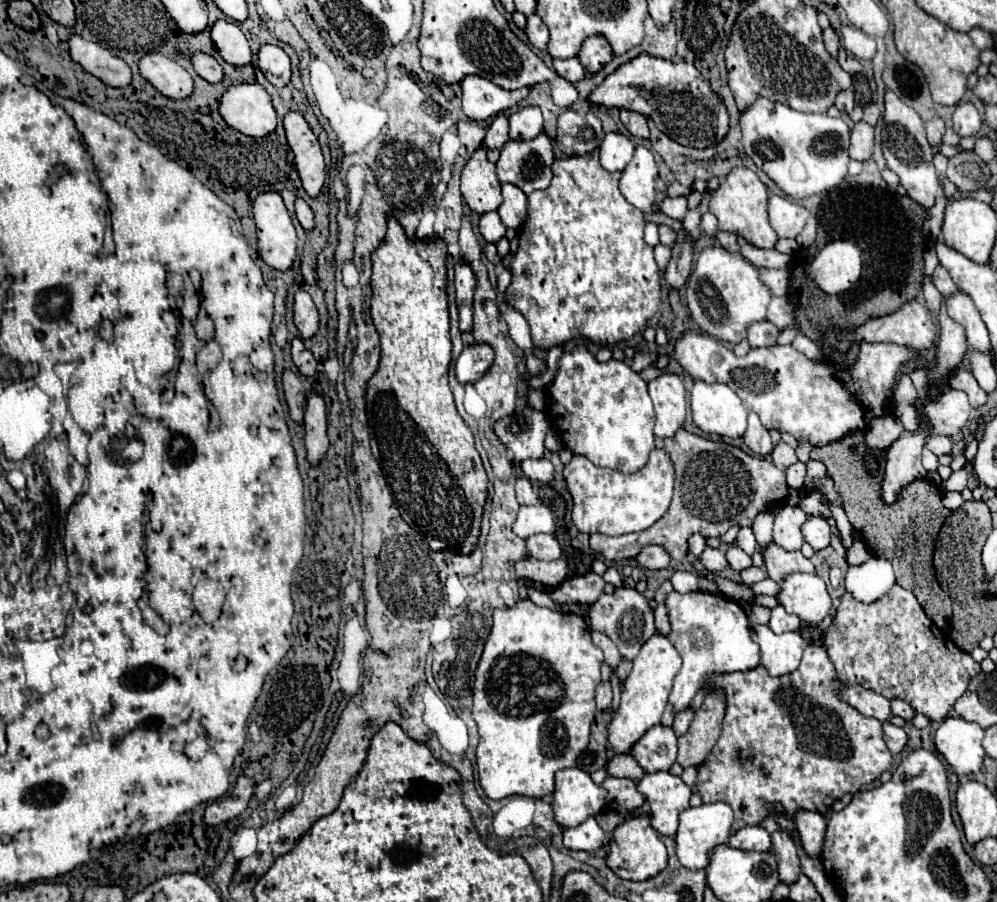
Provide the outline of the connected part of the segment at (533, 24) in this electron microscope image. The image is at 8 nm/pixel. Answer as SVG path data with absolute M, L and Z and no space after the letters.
M531 14L527 16L527 26L525 26L525 34L529 38L529 42L539 48L539 50L545 50L547 46L547 40L549 40L549 32L547 32L547 26L541 22L541 18L537 14Z

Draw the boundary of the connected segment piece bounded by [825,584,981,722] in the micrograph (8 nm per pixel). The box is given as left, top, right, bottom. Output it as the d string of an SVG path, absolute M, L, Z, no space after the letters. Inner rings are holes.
M895 584L893 590L889 590L885 596L881 596L881 600L875 600L873 604L861 604L859 600L853 600L849 592L845 592L841 596L837 616L825 634L825 646L839 680L863 684L865 688L871 688L889 700L905 700L915 712L923 714L931 722L945 720L957 698L965 694L969 680L981 672L981 666L967 652L961 652L947 632L933 624L933 620L923 612L915 594L901 588L899 584Z

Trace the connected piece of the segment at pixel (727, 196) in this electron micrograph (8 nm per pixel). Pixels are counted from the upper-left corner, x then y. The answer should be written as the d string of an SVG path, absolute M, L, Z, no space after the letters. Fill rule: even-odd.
M735 168L727 178L721 182L721 186L713 192L709 200L709 212L713 212L719 220L719 230L731 232L735 236L745 238L747 244L755 248L773 248L777 242L775 230L769 226L767 220L767 188L757 178L757 174L749 168Z

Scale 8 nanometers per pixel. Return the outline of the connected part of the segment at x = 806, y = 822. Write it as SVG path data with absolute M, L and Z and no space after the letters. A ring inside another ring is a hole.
M801 810L795 816L795 826L797 826L797 832L801 836L803 850L807 852L807 856L819 858L821 856L821 844L825 840L827 820L817 812Z

